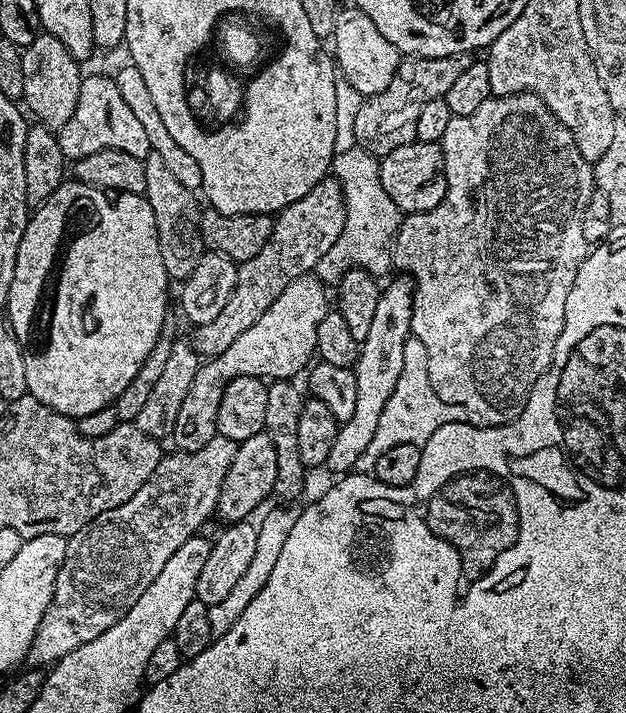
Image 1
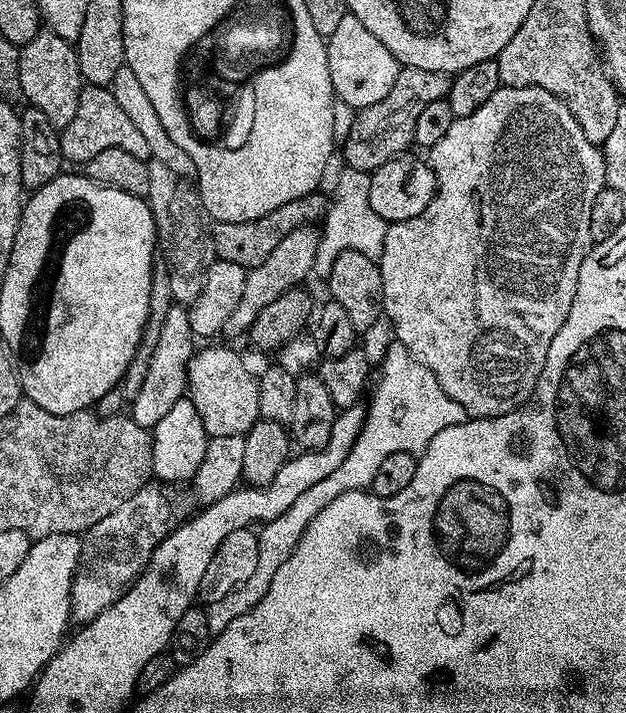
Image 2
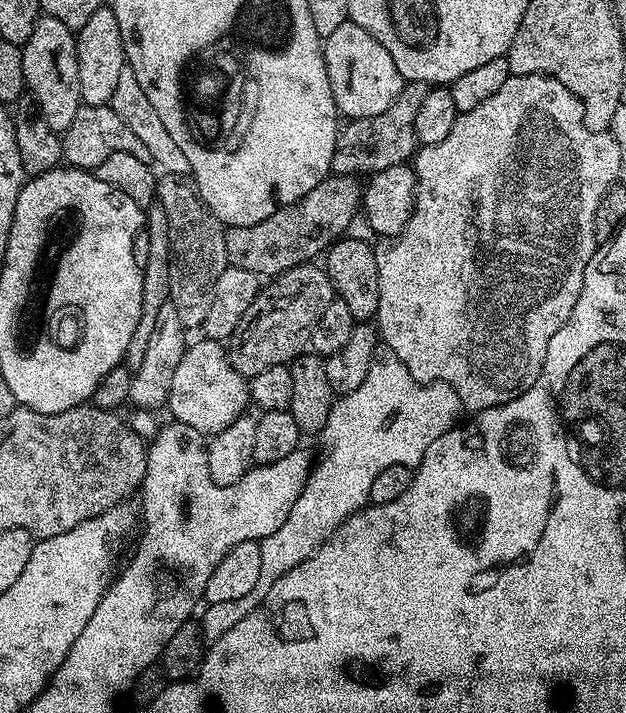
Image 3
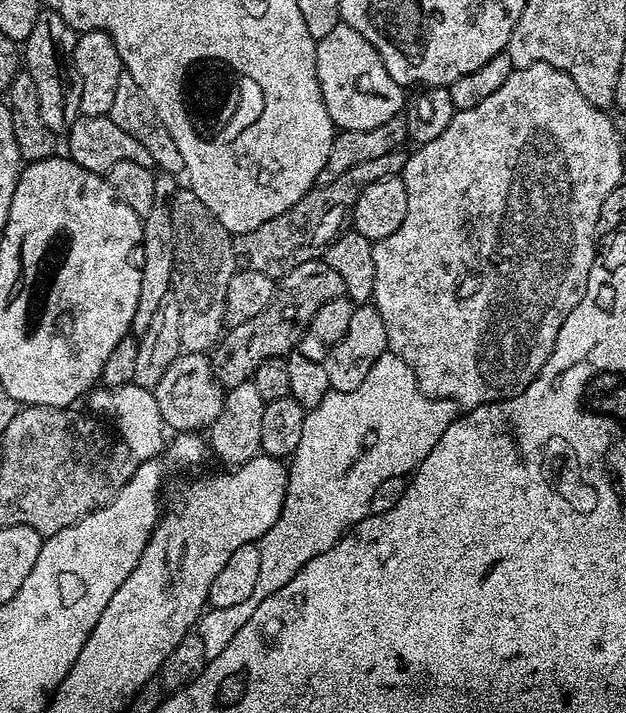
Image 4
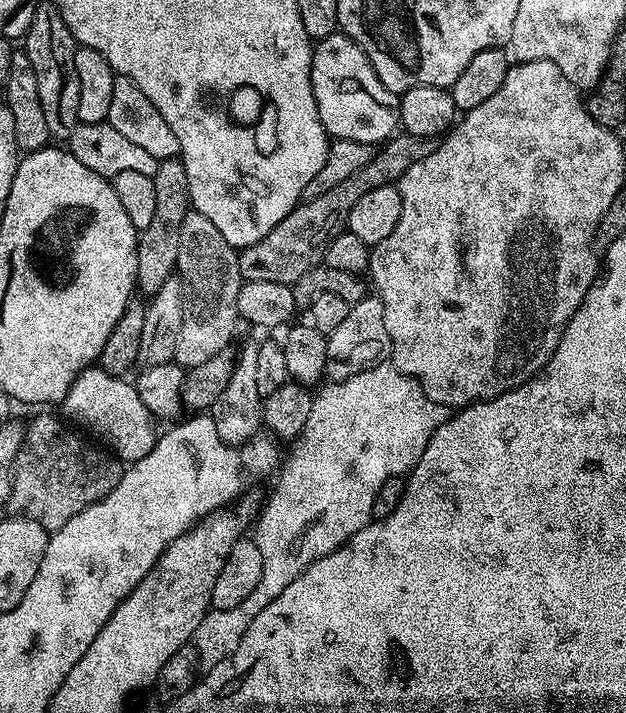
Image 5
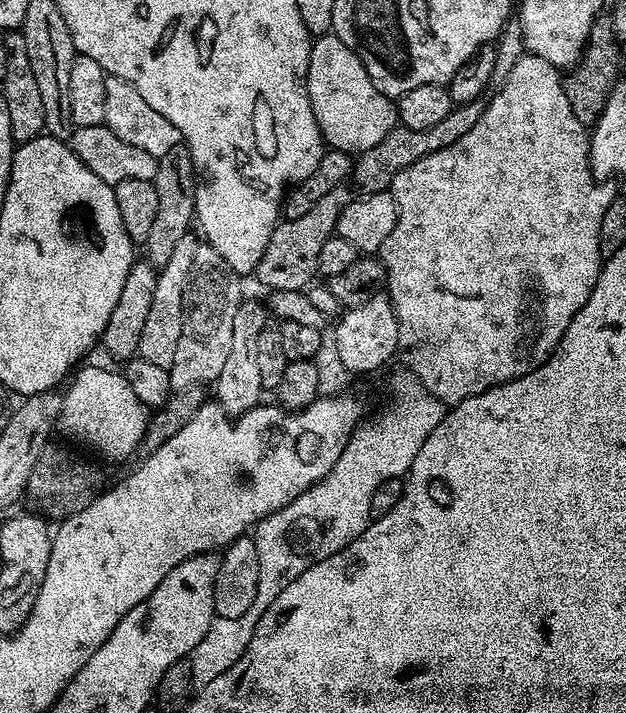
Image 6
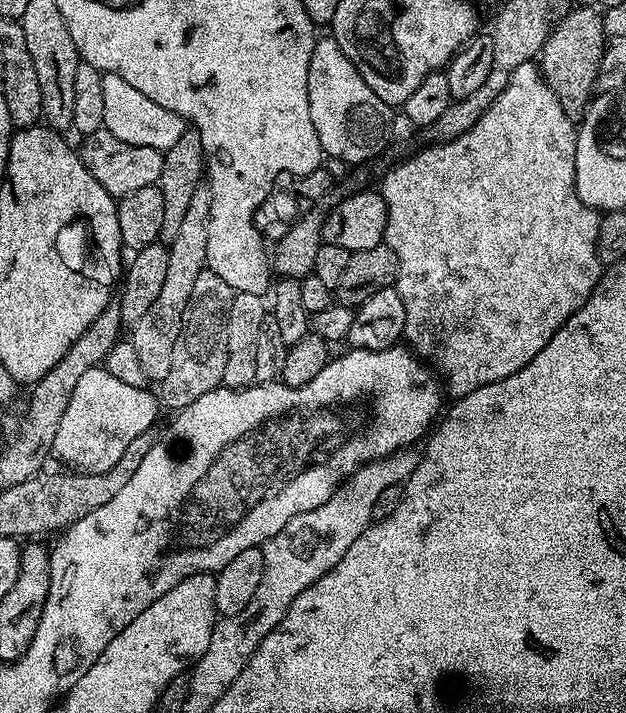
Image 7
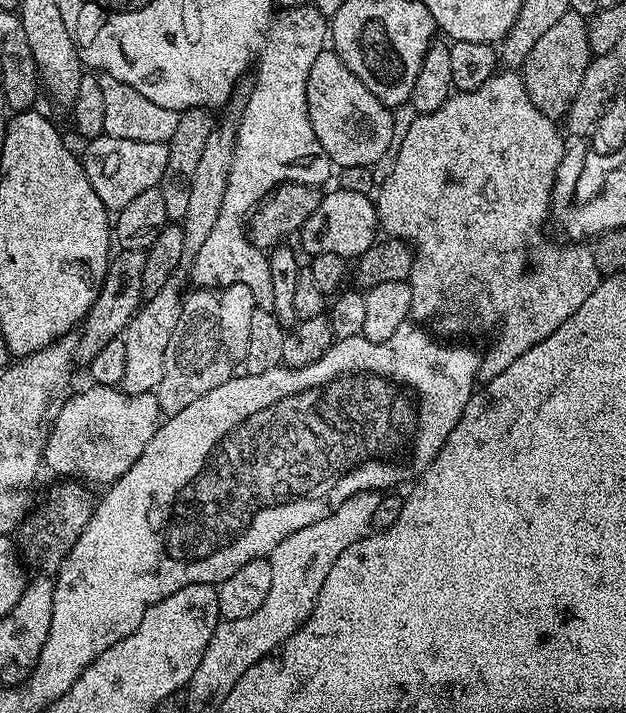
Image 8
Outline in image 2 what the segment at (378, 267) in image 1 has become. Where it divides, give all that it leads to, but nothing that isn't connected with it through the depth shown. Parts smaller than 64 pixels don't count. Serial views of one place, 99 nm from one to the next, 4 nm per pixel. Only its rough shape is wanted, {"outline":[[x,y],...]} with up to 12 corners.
{"outline":[[345,167],[330,192],[315,275],[358,250],[378,258],[389,221],[370,206],[370,175]]}

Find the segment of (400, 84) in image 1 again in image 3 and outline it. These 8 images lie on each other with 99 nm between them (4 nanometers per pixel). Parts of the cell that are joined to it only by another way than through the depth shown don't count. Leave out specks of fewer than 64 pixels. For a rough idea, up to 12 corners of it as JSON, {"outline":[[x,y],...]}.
{"outline":[[405,83],[375,118],[336,133],[332,172],[363,177],[411,161],[426,88]]}

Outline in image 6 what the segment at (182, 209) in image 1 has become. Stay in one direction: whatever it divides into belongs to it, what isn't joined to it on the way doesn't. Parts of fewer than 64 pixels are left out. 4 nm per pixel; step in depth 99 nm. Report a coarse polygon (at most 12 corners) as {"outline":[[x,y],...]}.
{"outline":[[197,247],[184,321],[168,370],[175,391],[222,374],[234,314],[246,299],[236,272]]}

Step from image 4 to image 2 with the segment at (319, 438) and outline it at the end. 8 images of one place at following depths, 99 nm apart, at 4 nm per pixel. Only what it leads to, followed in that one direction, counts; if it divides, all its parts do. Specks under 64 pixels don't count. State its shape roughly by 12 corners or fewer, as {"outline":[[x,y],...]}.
{"outline":[[385,350],[364,428],[334,474],[259,529],[258,566],[207,605],[213,634],[267,594],[306,526],[462,420],[431,370]]}

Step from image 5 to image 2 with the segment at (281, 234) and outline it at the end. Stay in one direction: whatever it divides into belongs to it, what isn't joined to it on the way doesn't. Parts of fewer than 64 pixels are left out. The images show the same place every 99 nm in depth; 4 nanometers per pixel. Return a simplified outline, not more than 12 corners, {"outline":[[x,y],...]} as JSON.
{"outline":[[317,190],[250,222],[215,221],[217,257],[245,270],[323,221]]}

